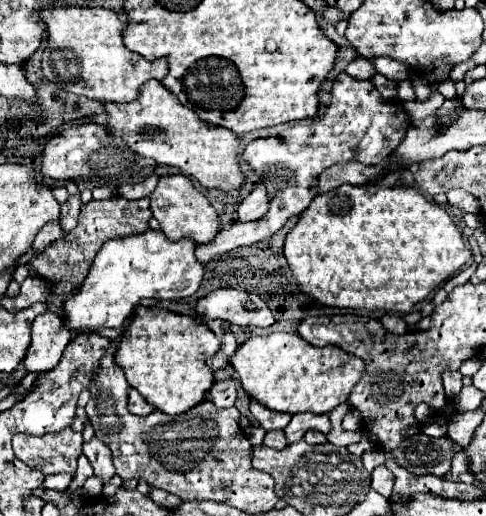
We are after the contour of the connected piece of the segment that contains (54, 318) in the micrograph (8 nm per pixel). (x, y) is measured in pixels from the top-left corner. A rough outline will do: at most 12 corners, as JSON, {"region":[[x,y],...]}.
{"region":[[46,311],[32,325],[28,373],[54,369],[72,333]]}

